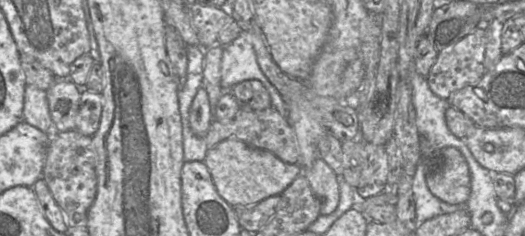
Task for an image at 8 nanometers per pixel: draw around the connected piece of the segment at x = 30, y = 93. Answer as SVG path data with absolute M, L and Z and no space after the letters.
M26 85L22 120L45 133L55 132L46 91Z

